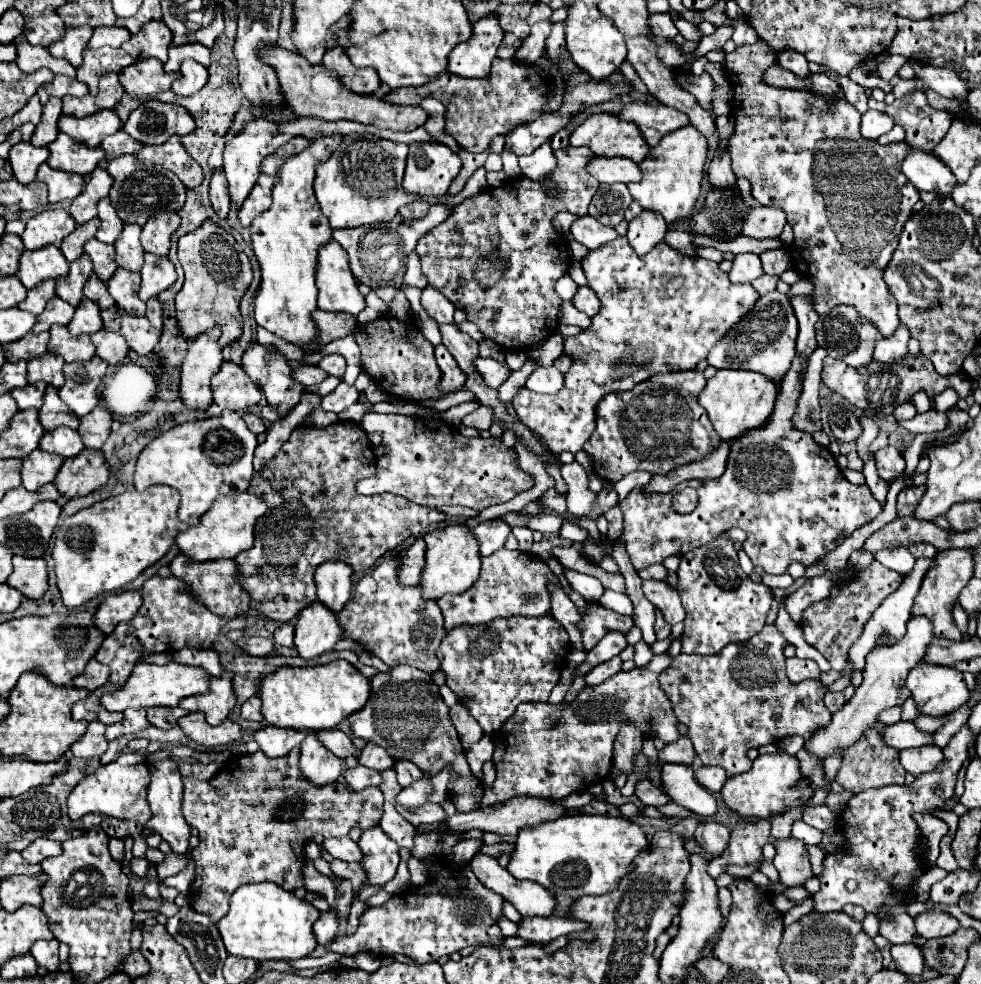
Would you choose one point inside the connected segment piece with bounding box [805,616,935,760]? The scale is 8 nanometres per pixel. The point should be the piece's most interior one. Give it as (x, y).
(883, 686)

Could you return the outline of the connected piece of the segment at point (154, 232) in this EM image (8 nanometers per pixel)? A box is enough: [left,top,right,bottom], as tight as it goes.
[141,212,181,256]

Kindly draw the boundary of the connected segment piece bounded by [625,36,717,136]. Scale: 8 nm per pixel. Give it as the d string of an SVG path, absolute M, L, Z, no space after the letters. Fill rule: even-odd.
M647 36L625 38L625 42L627 42L627 50L629 50L627 60L633 64L633 68L635 68L637 74L639 74L639 78L645 82L647 90L649 90L661 104L667 104L667 106L677 108L679 112L687 114L687 116L689 116L689 122L691 122L703 136L715 136L715 134L717 134L717 128L715 128L713 116L699 106L699 102L695 100L695 96L691 96L687 90L683 90L679 84L675 84L673 72L655 56L655 42L651 42Z

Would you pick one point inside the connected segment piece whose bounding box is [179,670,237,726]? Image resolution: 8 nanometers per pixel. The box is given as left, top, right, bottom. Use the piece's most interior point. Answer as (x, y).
(219, 700)

